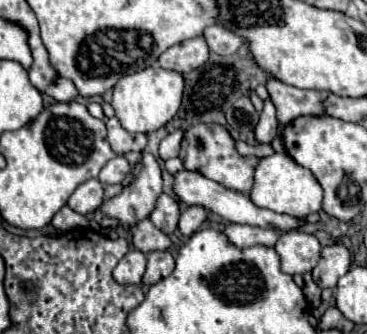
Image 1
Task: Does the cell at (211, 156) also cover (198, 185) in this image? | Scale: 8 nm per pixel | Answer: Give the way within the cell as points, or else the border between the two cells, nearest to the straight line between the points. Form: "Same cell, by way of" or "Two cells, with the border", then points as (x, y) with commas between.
Two cells, with the border (183, 169), (199, 172), (199, 174), (206, 176), (209, 180), (214, 180), (229, 190), (249, 195)

